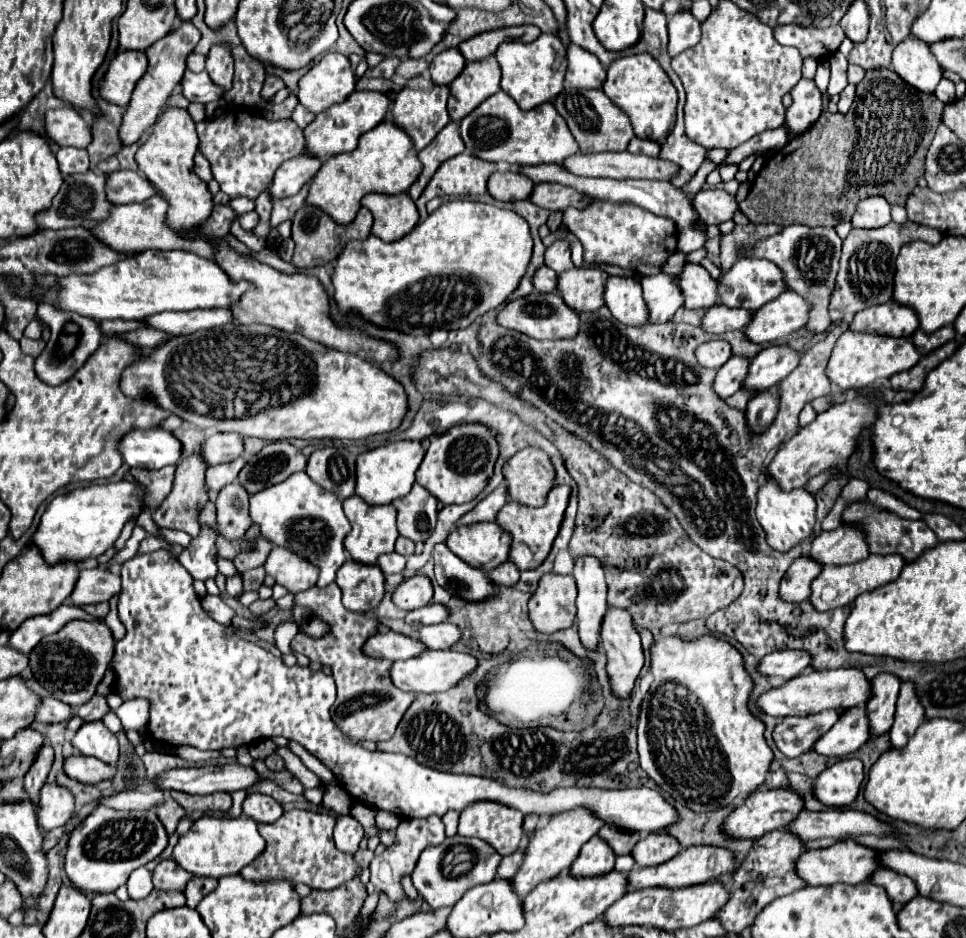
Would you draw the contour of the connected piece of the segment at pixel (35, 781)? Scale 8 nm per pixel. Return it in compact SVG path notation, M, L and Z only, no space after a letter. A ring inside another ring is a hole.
M46 744L44 748L40 748L32 768L24 776L24 790L28 792L32 804L36 804L36 812L40 810L40 788L44 786L44 782L48 778L52 762L54 762L54 750L50 744Z

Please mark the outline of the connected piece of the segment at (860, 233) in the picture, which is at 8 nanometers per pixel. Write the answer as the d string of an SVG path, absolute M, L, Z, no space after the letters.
M890 222L890 224L886 224L882 228L874 228L874 230L854 228L842 246L836 290L832 290L832 298L830 298L830 306L828 306L830 318L840 320L844 314L856 314L868 306L890 302L892 288L894 288L894 260L896 260L900 248L912 240L924 240L924 242L936 244L942 240L942 232L916 224L916 222L906 222L904 226Z

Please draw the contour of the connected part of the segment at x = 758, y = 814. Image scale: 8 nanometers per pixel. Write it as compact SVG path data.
M774 788L774 790L756 790L752 796L746 798L746 802L742 806L738 806L728 818L726 818L726 826L724 830L734 836L734 838L760 838L766 832L784 828L786 824L790 824L792 820L796 820L796 816L804 810L804 798L790 790L790 788Z

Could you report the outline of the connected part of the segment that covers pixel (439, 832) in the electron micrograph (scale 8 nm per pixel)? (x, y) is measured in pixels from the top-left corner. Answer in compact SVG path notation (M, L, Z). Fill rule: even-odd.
M428 816L428 818L416 818L416 820L404 820L400 822L400 826L396 828L396 844L388 850L384 850L382 854L374 856L374 860L370 862L370 882L376 886L378 892L386 892L390 900L402 900L406 894L400 886L400 878L404 874L412 874L420 852L426 846L438 846L446 840L444 836L444 824L440 820L440 816Z

